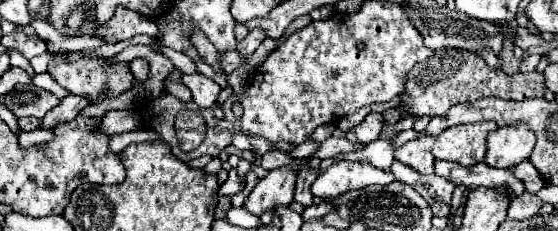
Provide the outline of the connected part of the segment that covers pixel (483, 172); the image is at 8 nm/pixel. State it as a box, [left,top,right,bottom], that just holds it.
[434,160,524,194]

